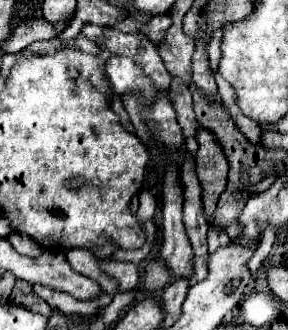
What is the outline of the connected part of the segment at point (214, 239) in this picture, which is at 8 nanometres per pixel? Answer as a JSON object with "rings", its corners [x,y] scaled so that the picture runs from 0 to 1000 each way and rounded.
{"rings":[[[729,679],[729,697],[722,697],[722,752],[729,752],[729,770],[750,764],[757,752],[785,745],[799,733],[799,715],[778,703],[771,685],[757,679]]]}

